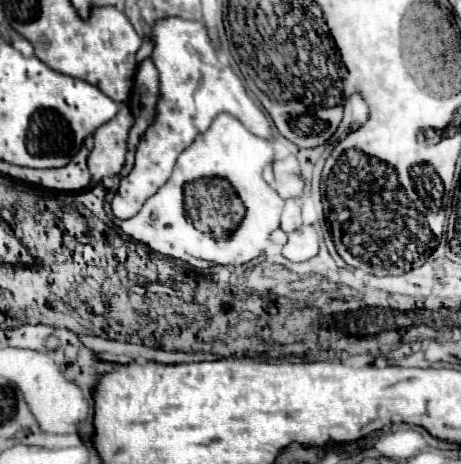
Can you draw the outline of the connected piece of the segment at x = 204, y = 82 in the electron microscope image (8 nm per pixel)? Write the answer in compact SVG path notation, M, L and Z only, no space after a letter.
M183 18L159 20L153 26L151 36L155 38L151 60L159 70L159 102L151 128L145 130L137 144L133 170L129 176L121 178L119 190L111 202L111 210L119 220L133 218L145 200L169 180L177 156L193 142L197 134L211 126L217 114L233 114L255 136L273 140L269 118L247 94L243 80L229 66L219 64L203 22Z

